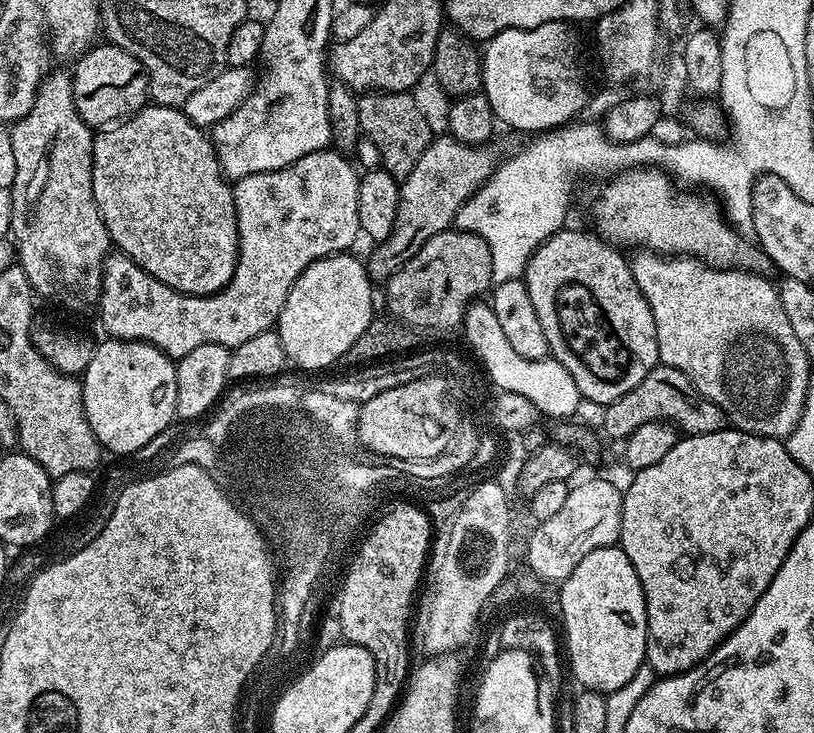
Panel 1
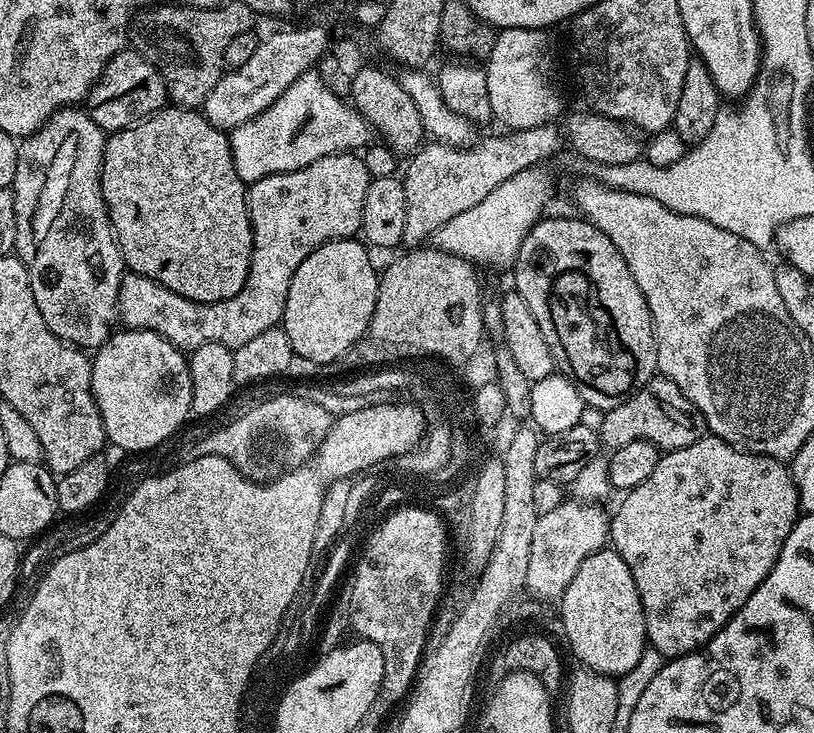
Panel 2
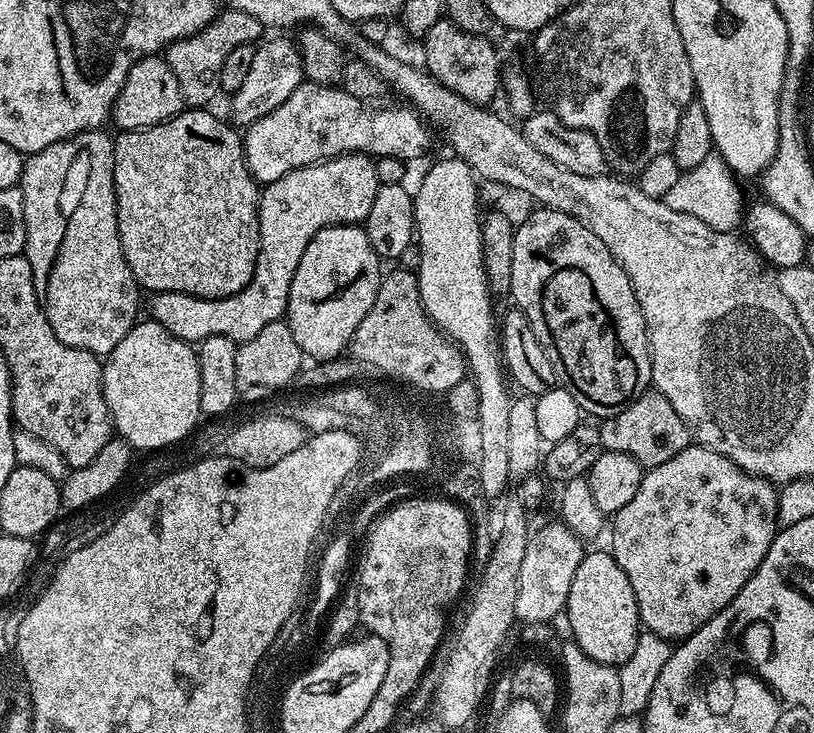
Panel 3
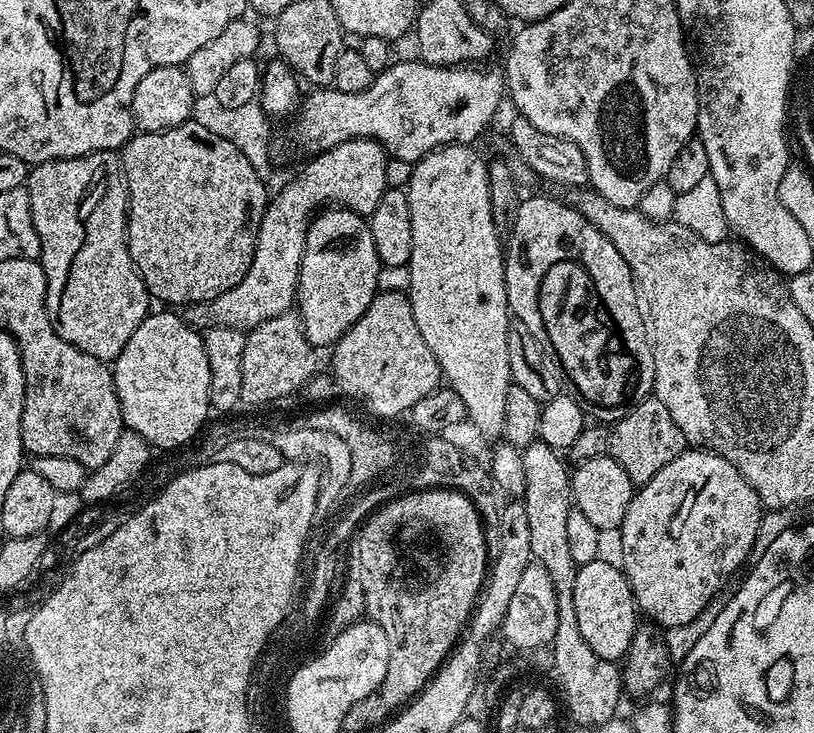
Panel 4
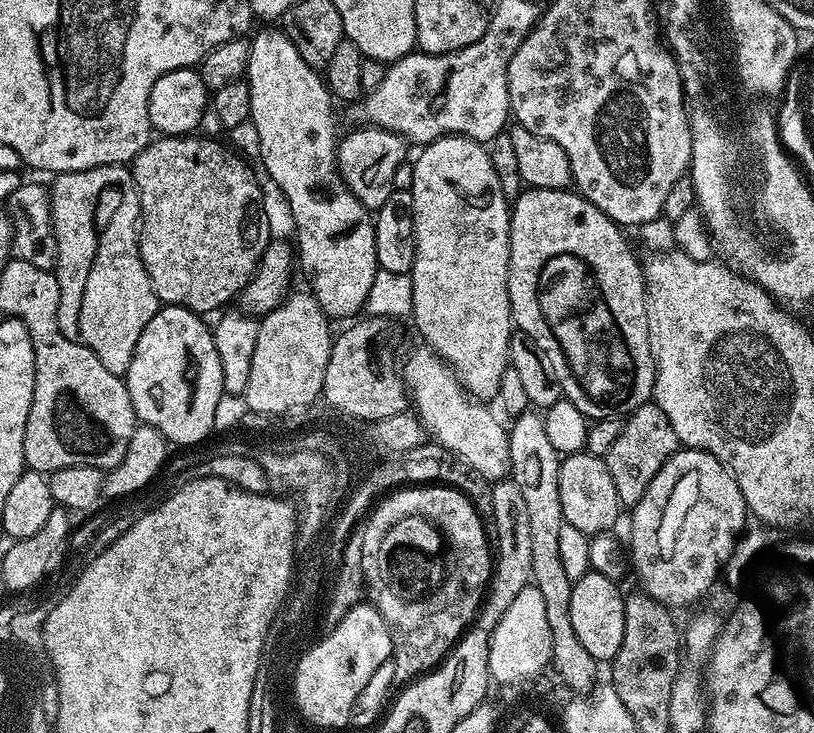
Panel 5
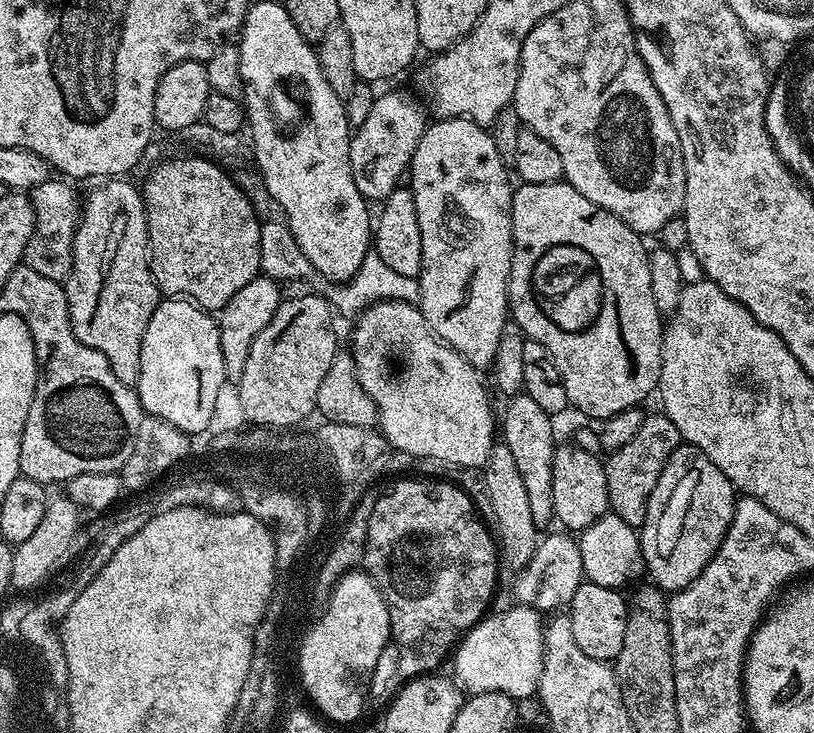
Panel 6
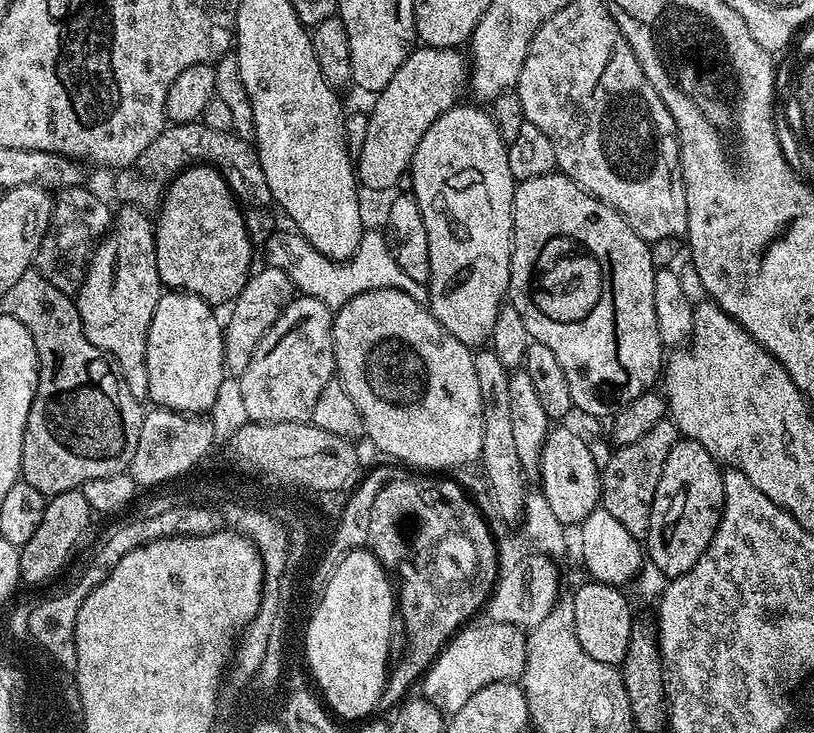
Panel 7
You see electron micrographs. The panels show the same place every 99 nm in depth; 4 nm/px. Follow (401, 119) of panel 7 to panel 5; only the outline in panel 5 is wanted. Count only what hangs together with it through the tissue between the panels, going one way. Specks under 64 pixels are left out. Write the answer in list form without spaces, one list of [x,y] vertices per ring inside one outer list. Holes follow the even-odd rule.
[[[359,126],[353,132],[348,132],[339,137],[336,145],[336,167],[346,186],[356,195],[358,202],[369,210],[375,210],[390,198],[394,191],[394,173],[398,166],[405,163],[404,148],[406,141],[403,136],[385,128],[375,126]]]

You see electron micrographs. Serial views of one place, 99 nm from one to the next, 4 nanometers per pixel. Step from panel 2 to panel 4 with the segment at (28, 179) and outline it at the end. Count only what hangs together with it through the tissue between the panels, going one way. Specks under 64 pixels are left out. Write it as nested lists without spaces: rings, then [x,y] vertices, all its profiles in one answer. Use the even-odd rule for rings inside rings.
[[[91,152],[78,158],[42,162],[29,171],[26,187],[30,194],[30,212],[34,218],[34,228],[38,230],[38,238],[40,239],[39,262],[46,274],[48,313],[58,338],[70,342],[70,346],[78,346],[78,350],[82,350],[94,358],[105,362],[115,362],[118,354],[122,354],[122,346],[126,346],[126,342],[130,342],[130,334],[134,334],[134,330],[138,330],[141,322],[150,315],[150,307],[148,308],[150,297],[140,277],[140,271],[134,266],[134,262],[130,258],[130,250],[128,249],[128,187],[124,177],[124,165],[121,164],[119,155],[116,152]]]

